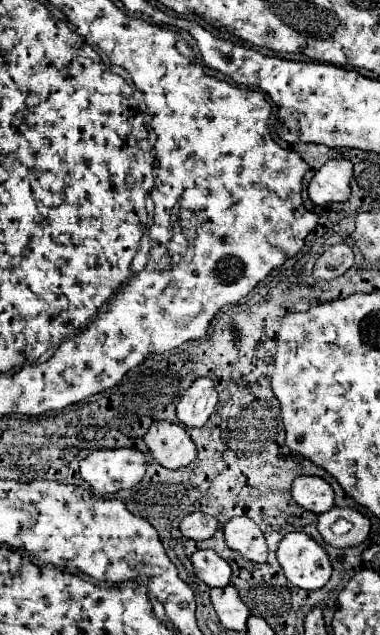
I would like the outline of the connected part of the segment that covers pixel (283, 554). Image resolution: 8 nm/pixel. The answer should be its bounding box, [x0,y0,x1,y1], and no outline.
[276,533,332,591]

